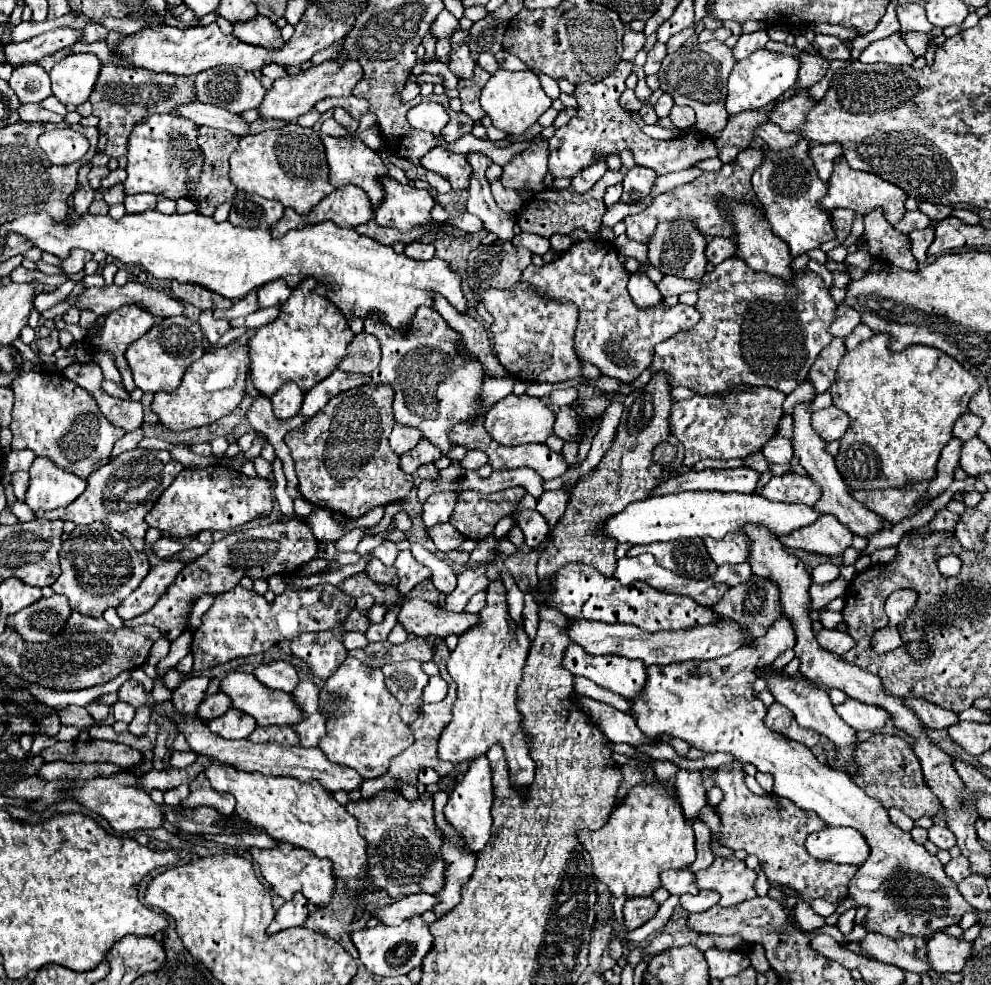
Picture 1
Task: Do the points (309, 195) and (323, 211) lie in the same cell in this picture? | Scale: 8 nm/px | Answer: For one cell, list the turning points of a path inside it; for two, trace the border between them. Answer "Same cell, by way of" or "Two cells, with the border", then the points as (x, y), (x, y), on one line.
Two cells, with the border (285, 207), (293, 208), (301, 215), (308, 214), (316, 204), (319, 204), (335, 189)

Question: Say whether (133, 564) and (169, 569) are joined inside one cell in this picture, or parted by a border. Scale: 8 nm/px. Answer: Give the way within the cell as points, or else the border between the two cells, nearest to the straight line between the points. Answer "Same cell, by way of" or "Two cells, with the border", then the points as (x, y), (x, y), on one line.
Two cells, with the border (116, 608), (142, 583), (151, 567)

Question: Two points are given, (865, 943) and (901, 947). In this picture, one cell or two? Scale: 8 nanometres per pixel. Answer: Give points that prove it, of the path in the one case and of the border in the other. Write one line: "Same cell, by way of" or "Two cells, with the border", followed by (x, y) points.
Same cell, by way of (900, 949)

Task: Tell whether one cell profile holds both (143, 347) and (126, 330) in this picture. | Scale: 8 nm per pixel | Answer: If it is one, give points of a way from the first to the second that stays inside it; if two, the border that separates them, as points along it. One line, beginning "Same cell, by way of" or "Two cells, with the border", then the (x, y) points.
Two cells, with the border (137, 387), (125, 357), (126, 350), (128, 346), (132, 345), (132, 342), (141, 338), (152, 326), (155, 326), (163, 319)

